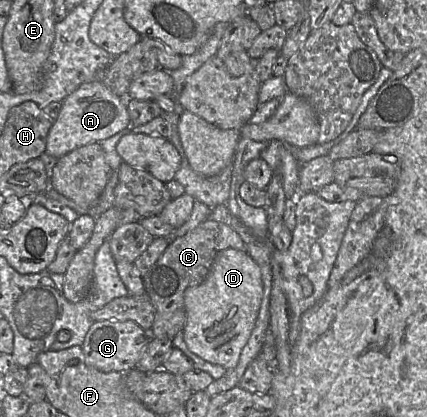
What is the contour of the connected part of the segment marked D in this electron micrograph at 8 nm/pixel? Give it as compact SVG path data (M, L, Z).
M219 251L205 280L184 292L183 339L189 350L226 370L234 368L255 325L263 296L261 269L247 251Z

